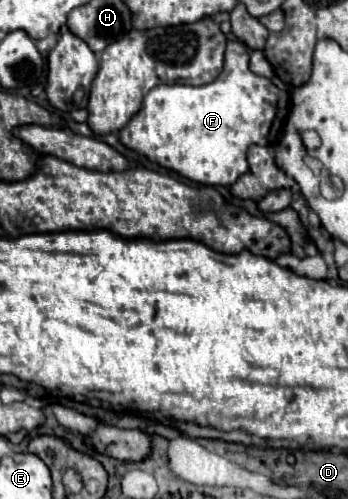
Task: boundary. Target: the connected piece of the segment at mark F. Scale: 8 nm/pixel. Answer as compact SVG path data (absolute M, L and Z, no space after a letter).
M230 40L224 54L222 74L204 86L184 86L184 84L160 84L154 86L146 96L142 110L120 130L120 142L126 148L146 156L150 162L160 164L162 168L174 170L184 178L208 184L208 186L230 186L244 172L248 172L246 150L252 144L268 144L266 128L280 128L280 110L288 108L288 92L272 84L272 80L256 76L248 68L248 48L240 40Z

